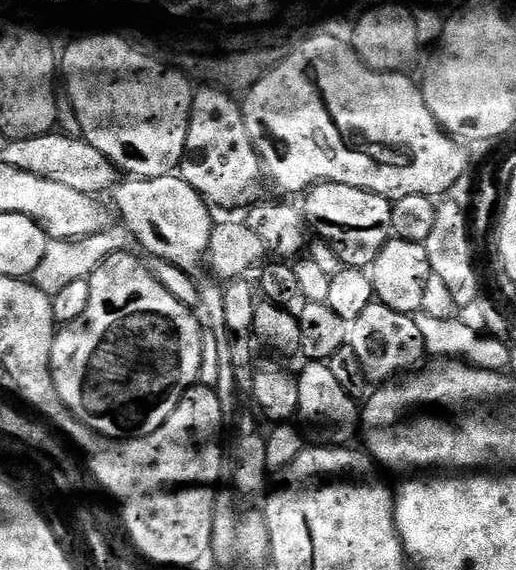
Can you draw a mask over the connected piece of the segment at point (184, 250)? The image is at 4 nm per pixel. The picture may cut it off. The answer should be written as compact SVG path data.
M166 174L160 178L131 178L130 180L123 180L116 185L113 197L115 197L115 206L119 209L120 216L123 217L121 222L128 235L134 241L136 238L148 250L146 253L150 257L160 258L188 272L194 271L194 266L198 262L202 263L204 261L209 240L215 227L215 219L213 220L211 216L213 212L210 205L204 201L196 190L189 188L189 184L183 177L175 174Z

